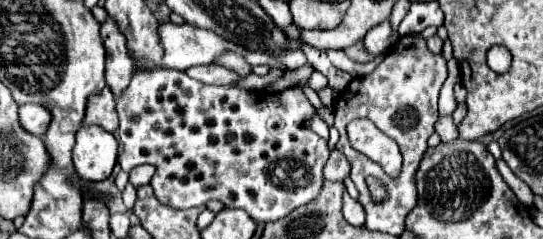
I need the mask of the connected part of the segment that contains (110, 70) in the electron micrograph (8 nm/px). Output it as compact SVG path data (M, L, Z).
M110 18L102 24L102 40L106 46L106 84L118 98L134 76L134 64L126 50L126 42Z

